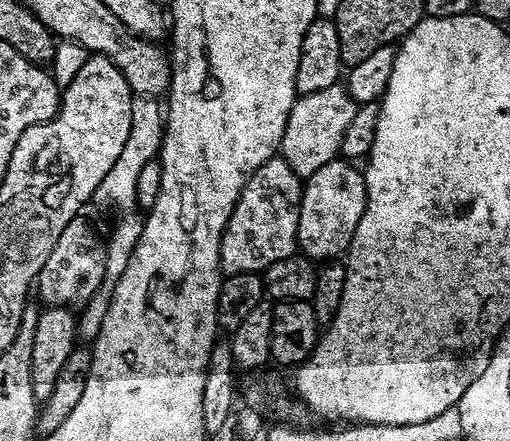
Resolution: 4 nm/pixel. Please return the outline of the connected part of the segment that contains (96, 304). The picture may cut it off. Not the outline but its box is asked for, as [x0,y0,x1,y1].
[78,97,165,342]

